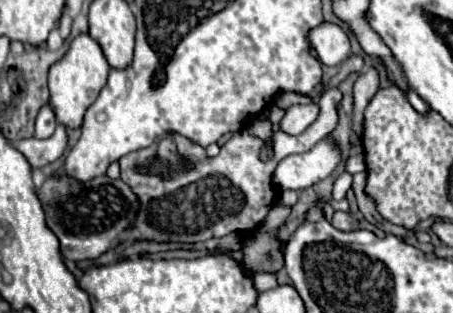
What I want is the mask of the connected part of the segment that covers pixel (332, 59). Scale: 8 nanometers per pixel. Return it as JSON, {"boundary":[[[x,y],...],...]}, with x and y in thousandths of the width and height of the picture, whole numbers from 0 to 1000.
{"boundary":[[[713,67],[678,105],[678,131],[713,208],[748,208],[775,176],[770,118],[748,73]]]}

